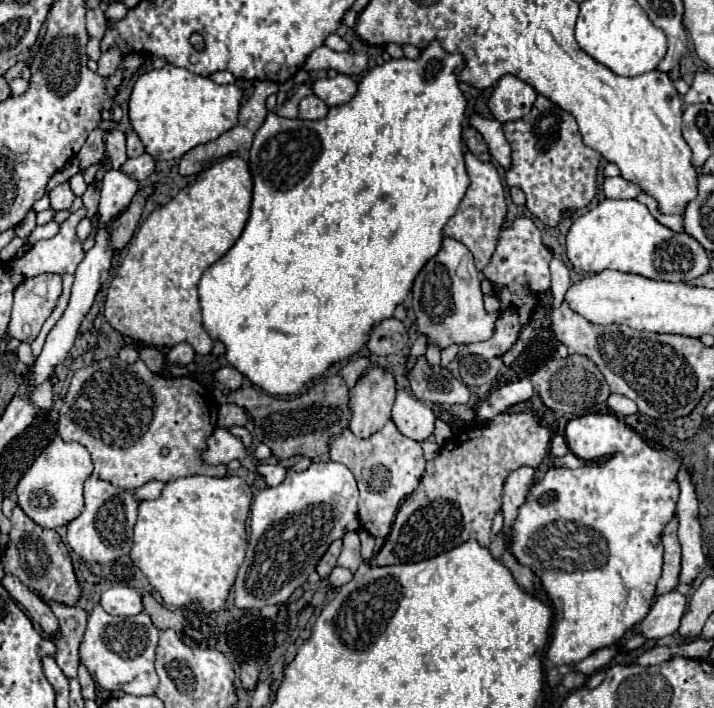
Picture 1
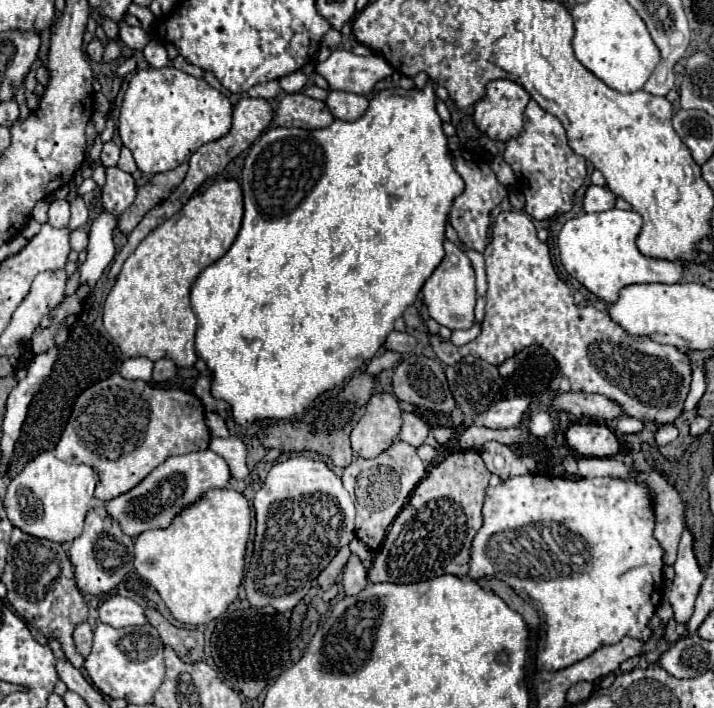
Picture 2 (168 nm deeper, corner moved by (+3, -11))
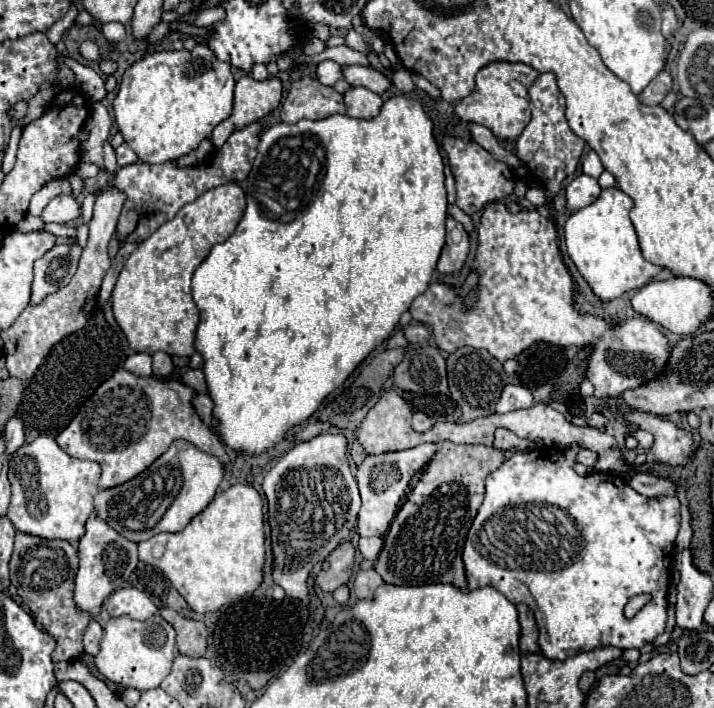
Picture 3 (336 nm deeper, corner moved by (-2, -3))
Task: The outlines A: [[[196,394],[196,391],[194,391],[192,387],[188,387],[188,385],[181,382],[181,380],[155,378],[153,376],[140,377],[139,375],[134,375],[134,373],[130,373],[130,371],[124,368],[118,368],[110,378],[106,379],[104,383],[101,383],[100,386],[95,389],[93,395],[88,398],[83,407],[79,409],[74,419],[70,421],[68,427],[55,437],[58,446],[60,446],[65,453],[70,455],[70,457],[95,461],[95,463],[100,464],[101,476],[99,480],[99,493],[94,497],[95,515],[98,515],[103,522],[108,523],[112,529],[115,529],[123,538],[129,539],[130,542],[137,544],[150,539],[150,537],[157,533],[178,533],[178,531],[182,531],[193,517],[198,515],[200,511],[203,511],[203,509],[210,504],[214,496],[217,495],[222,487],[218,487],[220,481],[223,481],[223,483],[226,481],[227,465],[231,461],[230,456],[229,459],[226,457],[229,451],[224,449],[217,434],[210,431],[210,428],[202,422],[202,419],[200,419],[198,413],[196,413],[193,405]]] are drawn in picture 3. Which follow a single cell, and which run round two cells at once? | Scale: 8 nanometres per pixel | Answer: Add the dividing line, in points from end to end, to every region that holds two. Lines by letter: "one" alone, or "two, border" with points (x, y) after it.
A: two, border (226, 465), (214, 454), (201, 450), (191, 442), (176, 439), (132, 478), (99, 490)

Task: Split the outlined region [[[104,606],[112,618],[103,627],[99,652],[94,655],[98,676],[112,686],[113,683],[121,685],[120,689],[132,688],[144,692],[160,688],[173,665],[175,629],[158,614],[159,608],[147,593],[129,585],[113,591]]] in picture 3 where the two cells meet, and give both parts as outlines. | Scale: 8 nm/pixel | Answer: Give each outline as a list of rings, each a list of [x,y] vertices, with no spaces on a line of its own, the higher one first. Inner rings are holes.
[[[129,585],[113,591],[104,606],[112,618],[126,615],[138,621],[149,619],[159,612],[147,593]]]
[[[160,614],[138,621],[126,615],[111,618],[103,627],[98,654],[94,663],[98,676],[120,689],[132,688],[139,692],[160,688],[163,679],[170,674],[176,652],[175,629]]]

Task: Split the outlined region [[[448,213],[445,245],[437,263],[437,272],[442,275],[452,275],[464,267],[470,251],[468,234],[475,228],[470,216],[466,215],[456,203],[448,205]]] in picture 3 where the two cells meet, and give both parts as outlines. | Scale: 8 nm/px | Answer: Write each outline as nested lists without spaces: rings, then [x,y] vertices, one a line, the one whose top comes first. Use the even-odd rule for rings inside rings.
[[[454,203],[454,205],[448,205],[448,213],[449,216],[452,216],[453,219],[455,219],[455,221],[457,220],[458,223],[461,223],[461,225],[463,225],[467,234],[473,232],[475,226],[472,223],[472,219],[470,216],[466,215],[464,211],[462,211],[462,209],[456,205],[456,203]]]
[[[448,216],[445,225],[446,240],[437,263],[437,272],[442,275],[452,275],[460,271],[466,263],[470,251],[469,235],[463,225]]]

